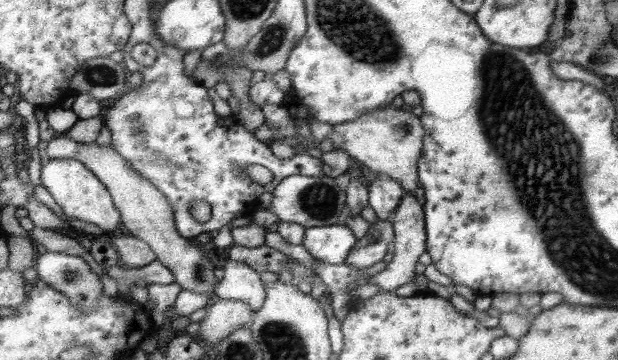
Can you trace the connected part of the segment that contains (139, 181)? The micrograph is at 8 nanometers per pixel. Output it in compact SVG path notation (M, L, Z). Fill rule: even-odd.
M58 135L49 141L47 147L48 155L52 159L76 159L85 162L94 174L108 188L112 196L112 201L119 209L121 223L133 237L146 241L153 250L156 251L157 259L175 276L175 283L182 289L187 289L193 293L214 293L218 284L215 279L215 267L209 259L207 253L202 249L189 243L185 236L176 228L175 210L171 202L157 189L156 185L133 169L128 164L127 158L121 157L111 145L99 145L98 143L81 143L75 141L68 135Z

